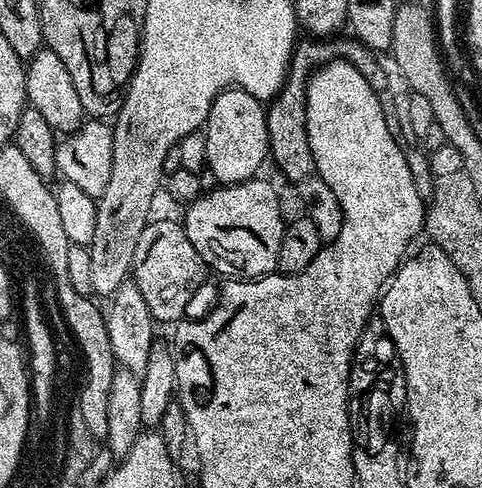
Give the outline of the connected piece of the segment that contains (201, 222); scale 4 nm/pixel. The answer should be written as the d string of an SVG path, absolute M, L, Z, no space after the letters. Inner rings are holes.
M261 179L214 187L214 192L206 191L184 209L183 225L191 244L205 259L208 267L213 272L222 272L225 278L256 278L278 271L279 242L283 242L287 220L281 215L282 197L275 194L270 181Z

